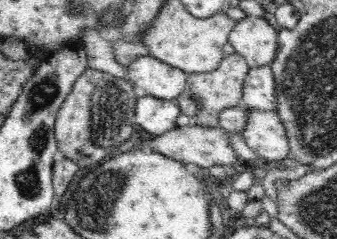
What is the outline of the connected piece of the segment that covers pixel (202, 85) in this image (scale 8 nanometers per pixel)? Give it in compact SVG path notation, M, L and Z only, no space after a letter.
M240 53L224 56L220 66L210 73L188 73L185 89L174 101L181 113L190 117L192 125L218 127L220 114L224 110L242 104L243 84L250 68L247 60Z

